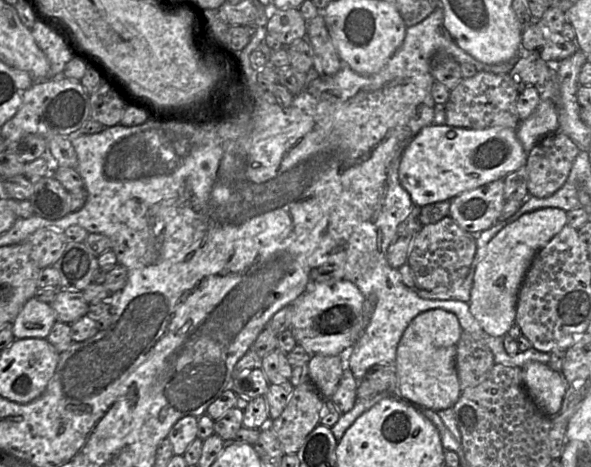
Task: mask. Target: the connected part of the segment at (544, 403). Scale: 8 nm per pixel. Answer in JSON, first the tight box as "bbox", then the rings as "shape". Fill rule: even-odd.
{"bbox":[521,362,567,418],"shape":[[[540,362],[527,363],[521,372],[526,392],[537,407],[550,418],[557,414],[567,390],[561,373]]]}

